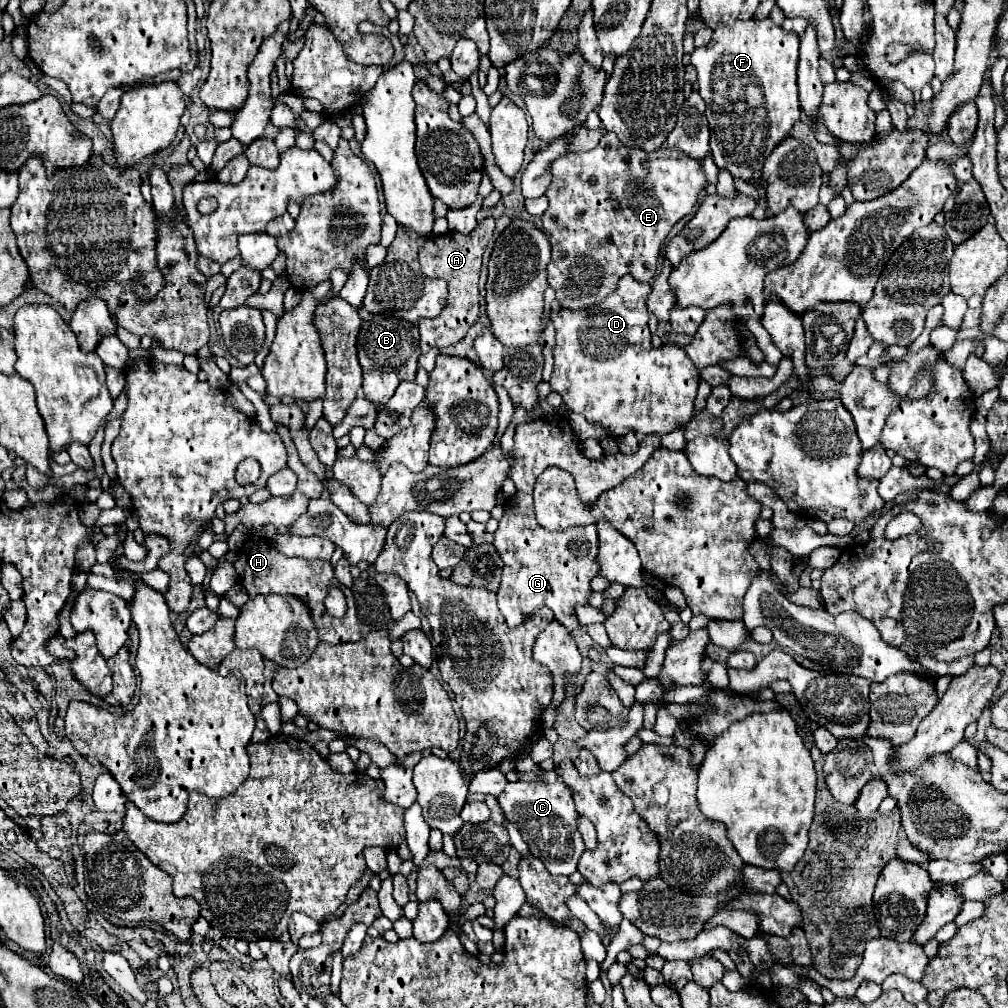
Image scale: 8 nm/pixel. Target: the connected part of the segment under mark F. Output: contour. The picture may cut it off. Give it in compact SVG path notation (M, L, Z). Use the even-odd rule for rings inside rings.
M769 19L765 21L743 21L737 23L735 27L719 27L713 31L713 39L709 41L707 47L703 49L695 49L691 53L691 63L695 65L697 73L699 73L699 93L703 95L705 103L707 103L707 119L709 119L709 127L711 127L711 157L715 161L715 165L719 169L729 171L733 177L739 179L753 179L755 173L761 173L763 163L767 159L767 155L783 141L789 137L791 127L801 119L801 107L799 107L799 95L797 95L797 57L799 57L799 37L795 33L787 33L781 27L775 27Z

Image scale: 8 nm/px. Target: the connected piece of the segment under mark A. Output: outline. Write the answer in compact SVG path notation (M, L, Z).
M483 219L477 223L477 227L469 233L469 235L461 235L461 233L447 233L447 235L431 235L429 239L423 241L421 249L419 249L419 261L423 267L423 273L427 277L441 277L447 281L449 285L449 297L447 297L447 305L443 309L443 313L435 319L421 319L419 321L419 345L421 345L421 353L427 353L429 349L437 347L449 347L455 345L457 341L461 341L465 337L465 333L469 331L469 327L477 321L479 317L479 289L477 289L477 281L479 281L479 267L481 267L481 255L491 239L495 231L495 221L493 219Z

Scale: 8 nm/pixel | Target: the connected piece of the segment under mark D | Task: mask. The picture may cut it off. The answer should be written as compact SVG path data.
M625 275L619 279L617 283L617 289L611 291L607 295L607 299L603 299L599 305L591 305L587 311L571 311L571 309L559 309L557 313L551 313L551 321L553 321L553 315L555 315L555 337L557 337L557 347L553 351L553 359L555 359L555 369L553 369L553 377L549 381L551 389L557 391L561 397L563 397L563 403L575 411L575 413L581 413L589 423L597 423L601 427L605 427L611 435L615 435L617 439L627 435L629 431L635 431L635 437L639 441L643 441L645 437L649 435L665 435L665 433L671 433L675 431L679 425L687 423L691 417L693 417L693 401L695 401L695 395L697 395L697 385L699 385L699 377L697 377L697 369L695 365L691 363L691 359L687 359L685 351L677 344L663 344L659 348L654 348L651 345L651 333L649 333L649 327L647 327L647 295L651 293L651 285L649 283L641 283L641 281L635 281L631 275Z

